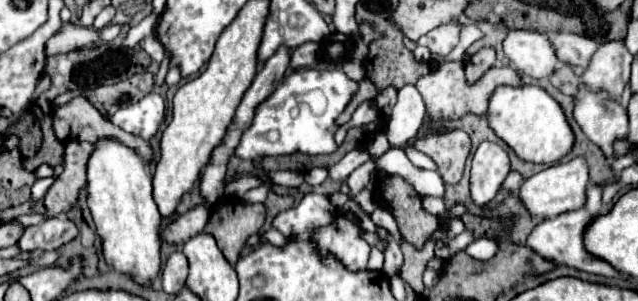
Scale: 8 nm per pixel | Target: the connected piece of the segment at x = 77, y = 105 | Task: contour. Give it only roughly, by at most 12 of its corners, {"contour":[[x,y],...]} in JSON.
{"contour":[[85,97],[53,109],[59,141],[115,137],[145,159],[141,137],[111,125]]}

